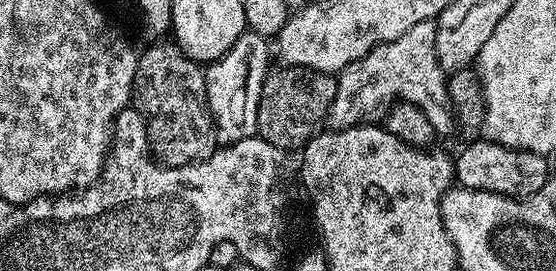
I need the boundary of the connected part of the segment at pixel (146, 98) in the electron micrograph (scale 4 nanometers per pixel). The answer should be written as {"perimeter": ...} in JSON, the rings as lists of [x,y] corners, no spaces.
{"perimeter":[[[164,40],[161,46],[156,46],[152,50],[152,66],[144,66],[144,64],[137,65],[136,75],[134,76],[134,84],[132,85],[132,100],[131,105],[144,115],[148,123],[148,148],[149,151],[158,159],[161,166],[189,166],[192,162],[204,162],[215,150],[218,149],[216,141],[216,125],[212,122],[212,113],[208,107],[206,100],[206,80],[204,79],[205,67],[201,63],[195,62],[190,56],[186,56],[176,45],[175,41]]]}

